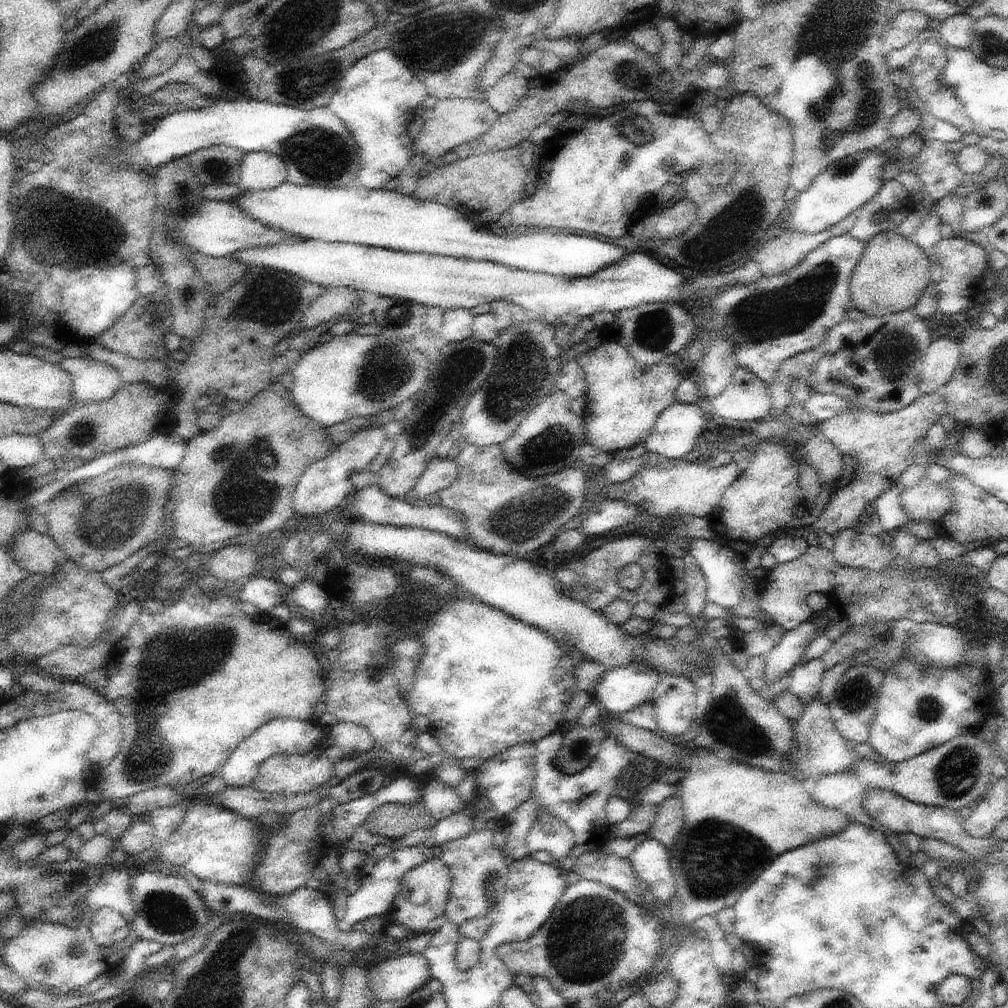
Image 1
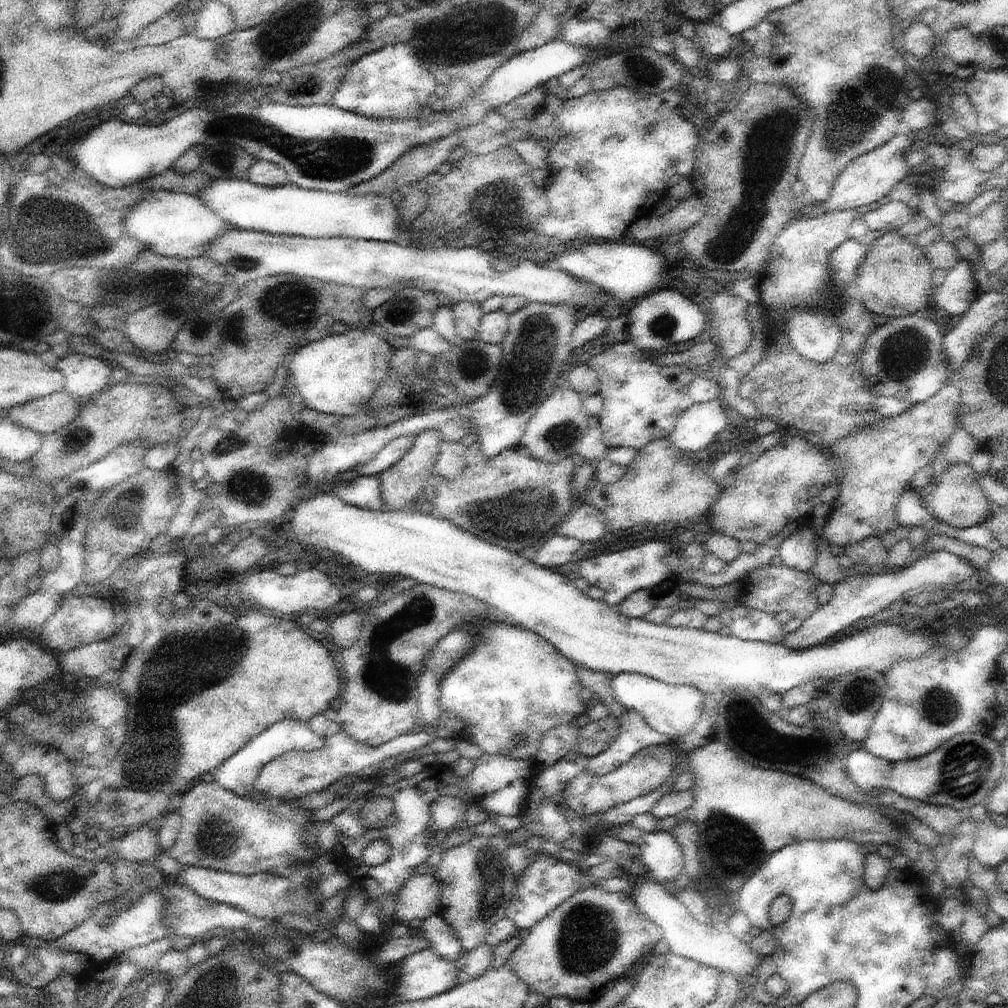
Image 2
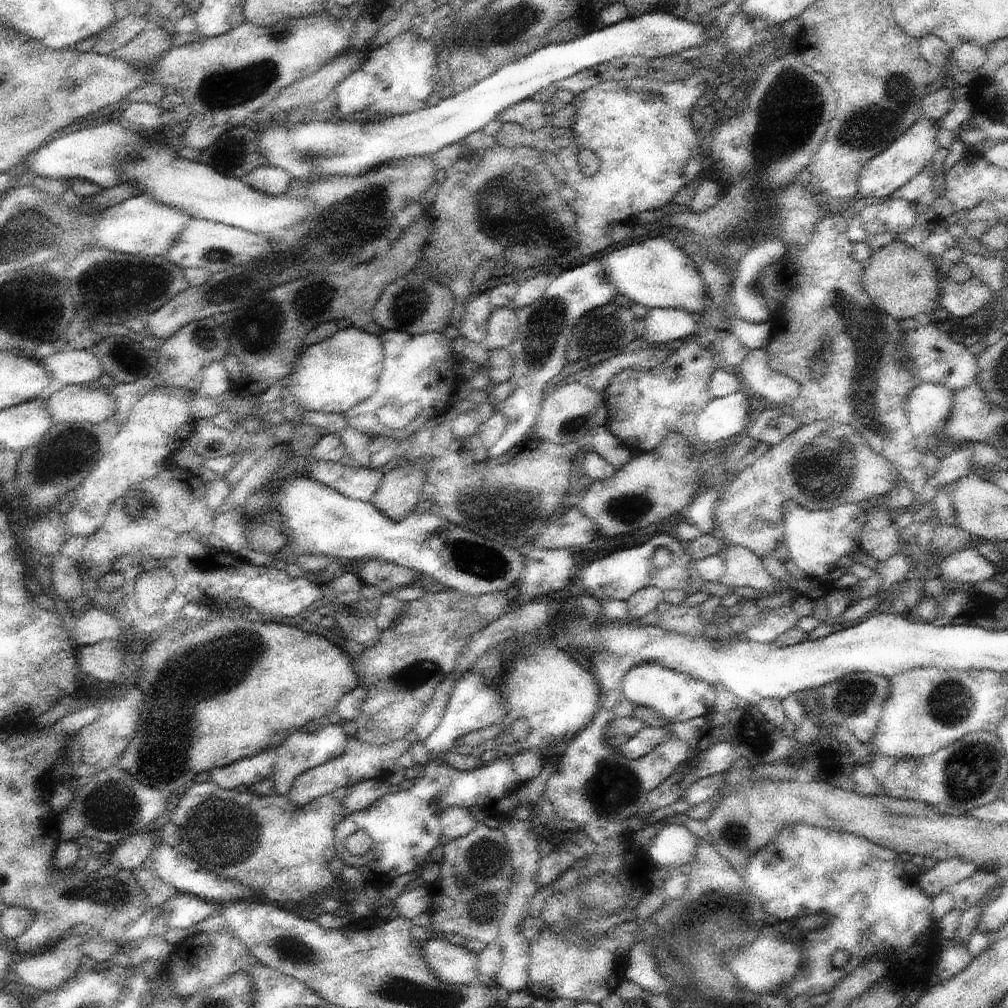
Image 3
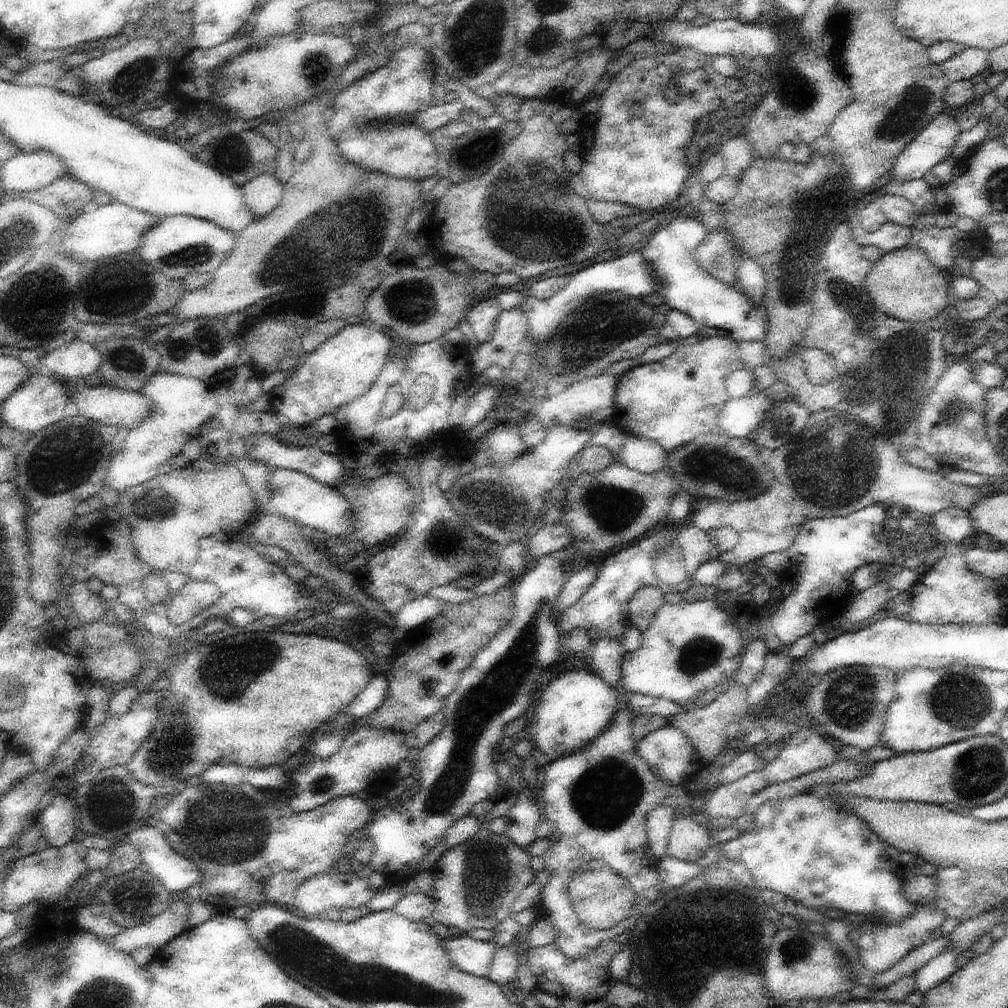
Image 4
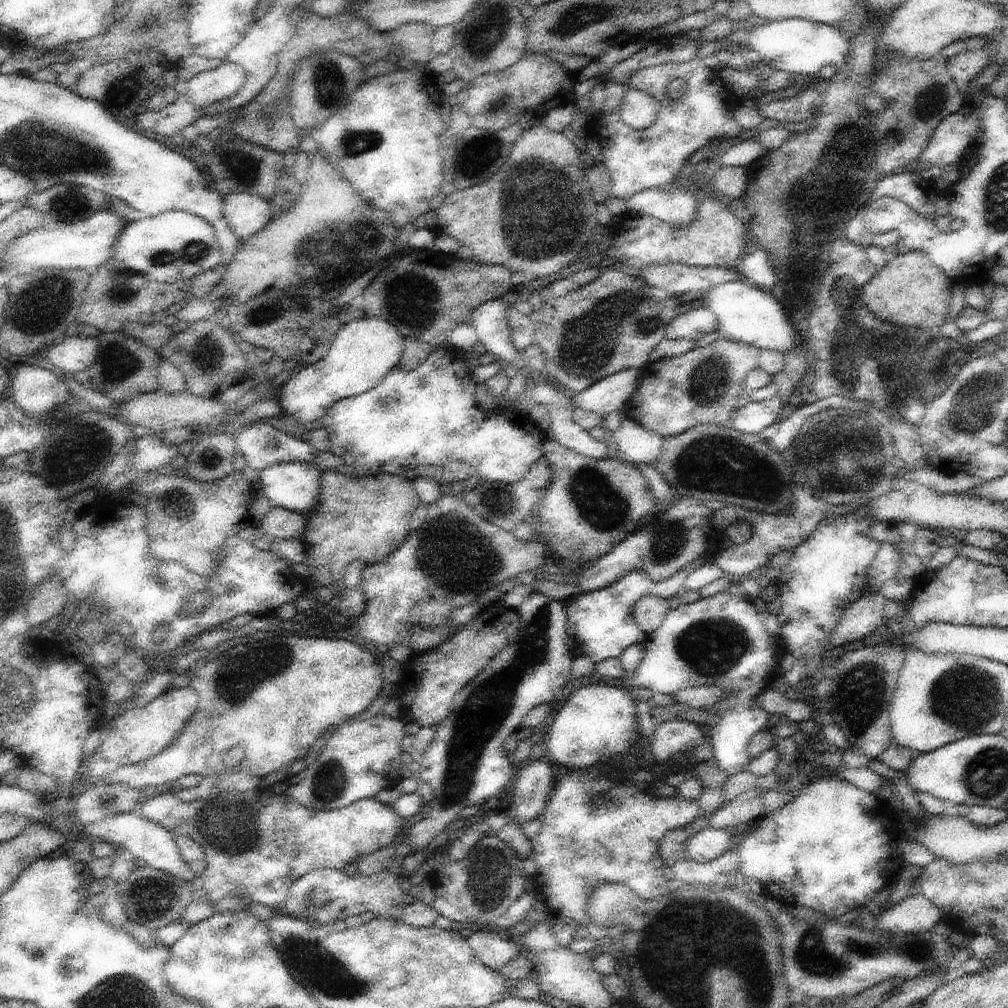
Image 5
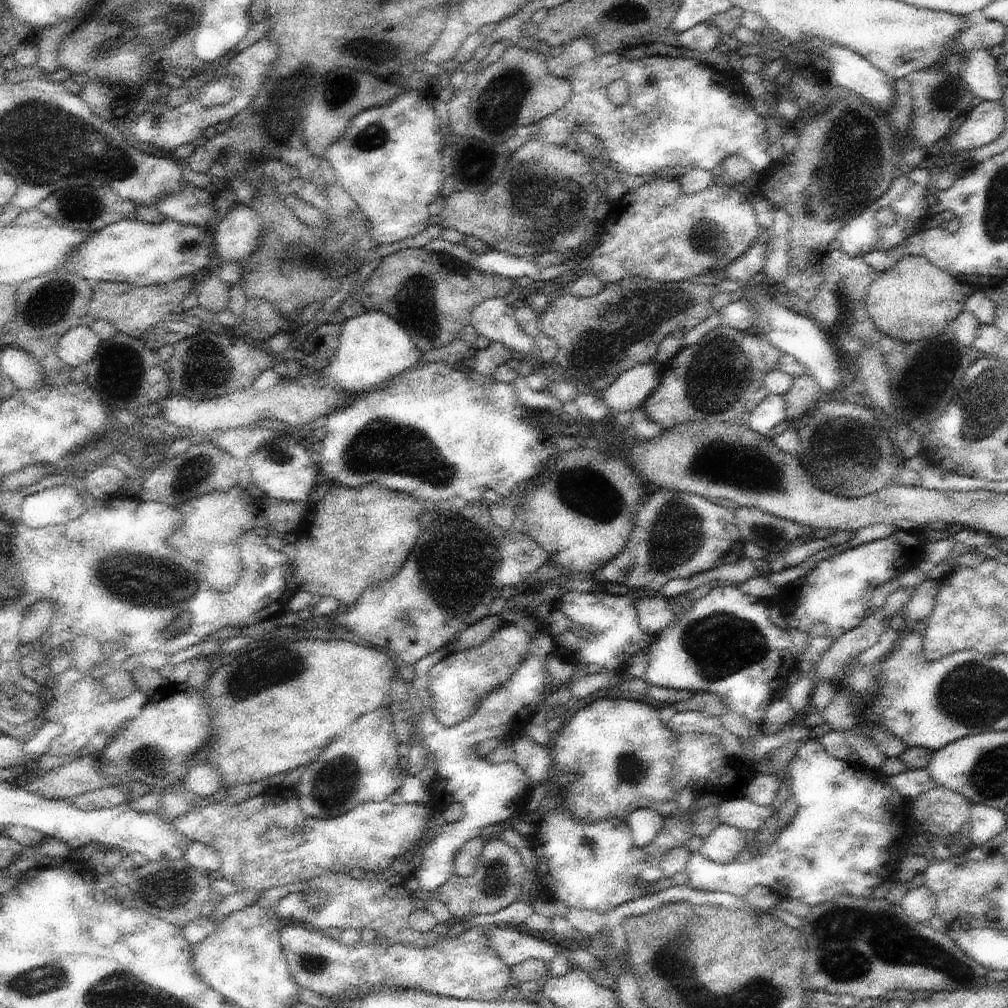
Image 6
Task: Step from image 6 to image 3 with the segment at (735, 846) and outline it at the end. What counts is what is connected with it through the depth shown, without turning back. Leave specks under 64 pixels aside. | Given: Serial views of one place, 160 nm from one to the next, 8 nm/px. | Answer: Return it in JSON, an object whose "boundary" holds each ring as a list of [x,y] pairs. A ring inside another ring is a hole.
{"boundary":[[[684,824],[666,825],[657,833],[652,840],[652,843],[647,851],[648,856],[653,860],[653,863],[658,867],[670,869],[680,869],[682,864],[688,864],[695,859],[701,839],[692,833],[688,826]]]}

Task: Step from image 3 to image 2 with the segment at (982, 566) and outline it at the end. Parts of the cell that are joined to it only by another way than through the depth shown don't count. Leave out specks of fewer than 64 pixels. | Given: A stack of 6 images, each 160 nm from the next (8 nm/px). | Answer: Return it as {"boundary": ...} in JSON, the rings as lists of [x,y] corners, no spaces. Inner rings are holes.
{"boundary":[[[939,550],[930,553],[924,558],[918,559],[910,568],[900,570],[898,574],[880,573],[879,575],[853,575],[836,581],[833,586],[833,597],[827,605],[821,606],[812,616],[809,616],[793,633],[786,633],[781,640],[784,646],[794,650],[804,650],[813,646],[825,643],[835,634],[846,630],[852,626],[856,620],[873,616],[880,610],[900,603],[900,598],[904,592],[920,586],[928,589],[955,588],[960,582],[972,578],[978,574],[976,566],[957,554]]]}

